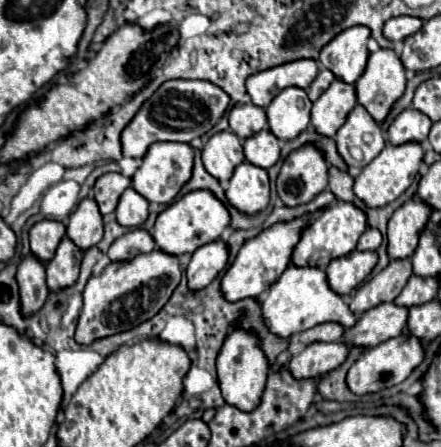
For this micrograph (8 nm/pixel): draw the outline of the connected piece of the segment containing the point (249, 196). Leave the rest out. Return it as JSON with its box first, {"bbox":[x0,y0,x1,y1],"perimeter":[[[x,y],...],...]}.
{"bbox":[227,162,269,214],"perimeter":[[[243,162],[235,168],[235,174],[227,188],[229,202],[245,212],[255,214],[269,204],[269,176],[265,168],[257,168],[255,164]]]}

